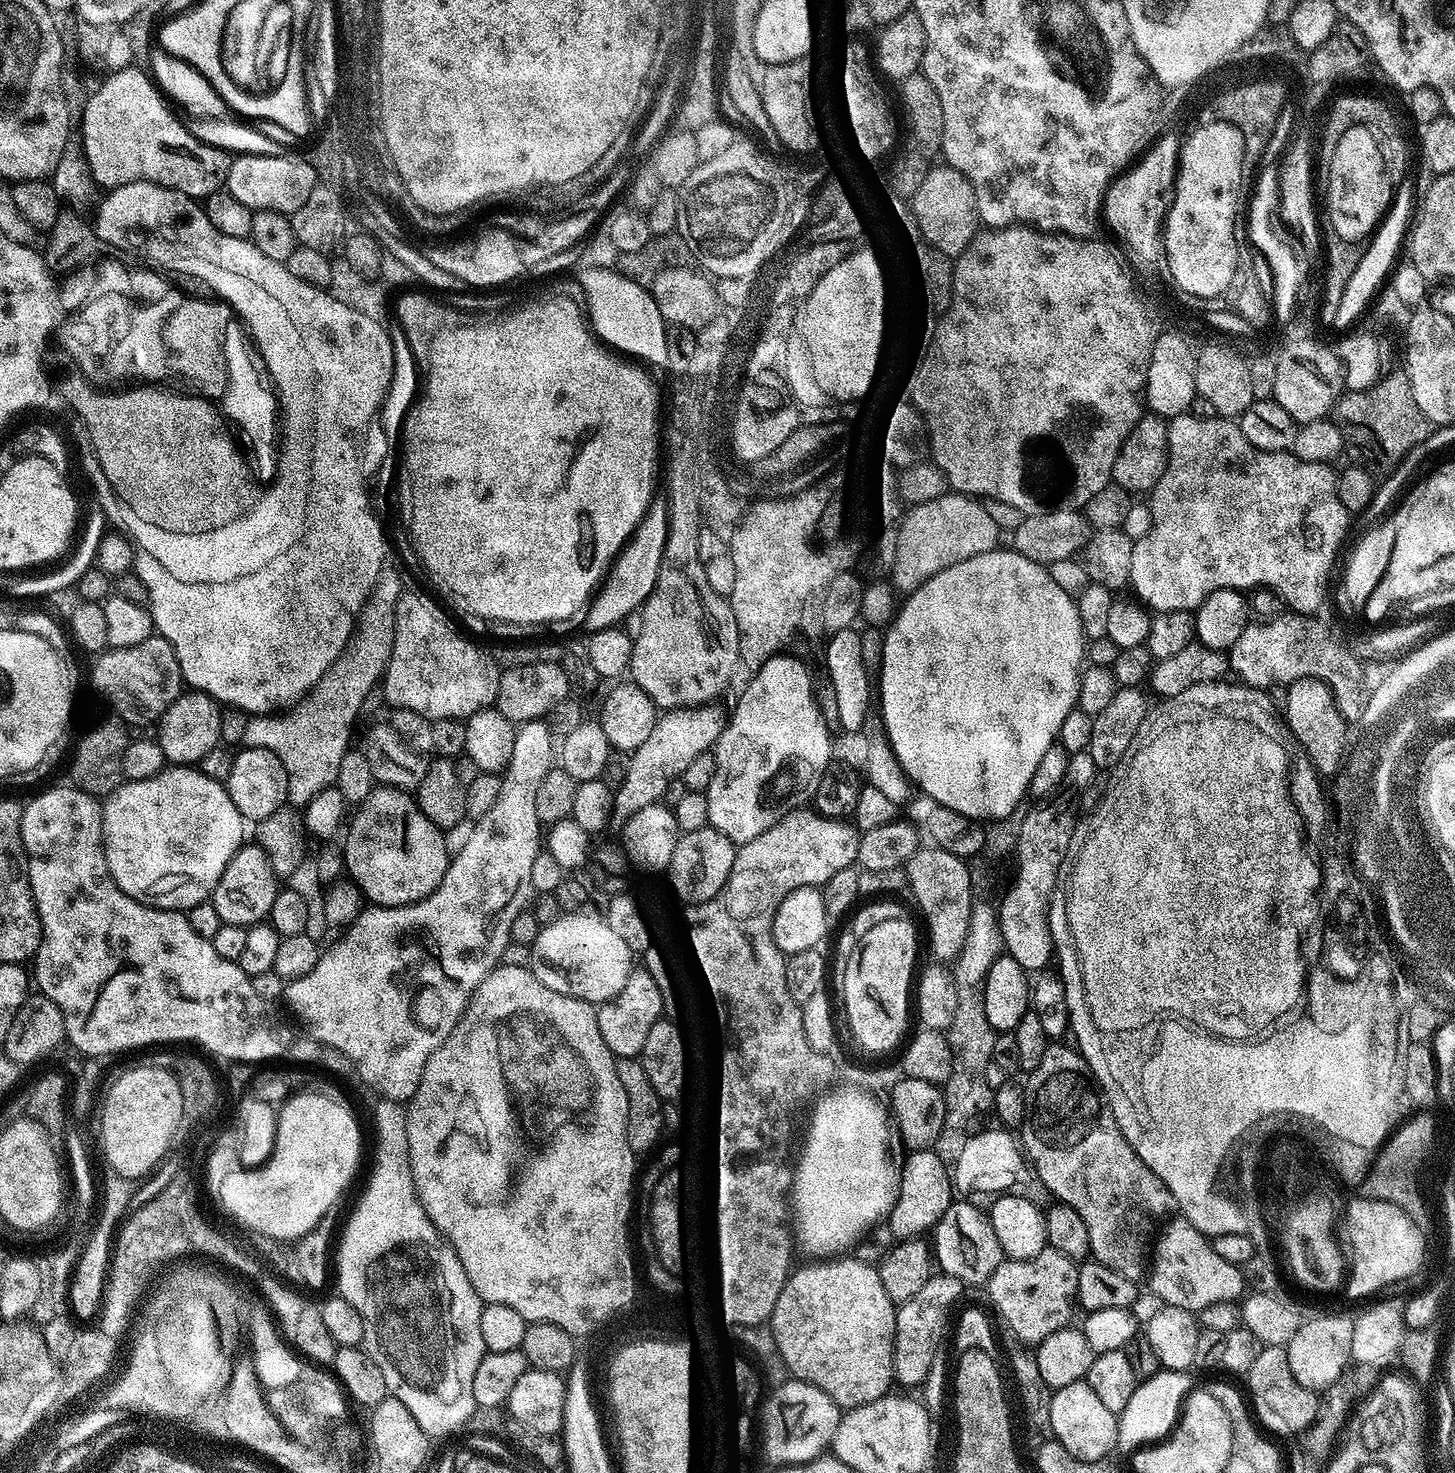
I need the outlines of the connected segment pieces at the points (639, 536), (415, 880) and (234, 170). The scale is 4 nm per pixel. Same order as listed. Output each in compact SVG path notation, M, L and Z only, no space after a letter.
M653 495L645 507L640 523L633 529L632 537L621 549L601 588L585 611L584 619L586 618L586 626L590 631L600 634L613 629L610 627L623 623L629 614L637 611L642 606L640 604L655 593L668 546L668 530L670 523L667 499L663 495Z
M372 782L351 805L348 821L342 827L342 864L348 867L347 878L369 905L378 908L413 908L438 886L450 858L444 850L444 832L422 814L420 801L409 789L387 782Z
M237 156L228 161L222 191L230 198L234 198L234 202L238 202L238 206L242 206L245 212L268 210L279 216L287 217L291 208L302 206L306 200L306 194L312 187L314 187L314 180L310 173L304 170L302 165L294 166L288 158L283 160L259 160L258 158Z

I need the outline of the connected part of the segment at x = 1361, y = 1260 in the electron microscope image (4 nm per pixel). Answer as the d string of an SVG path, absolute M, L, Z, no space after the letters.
M1353 1198L1344 1208L1344 1230L1351 1248L1344 1292L1352 1298L1364 1298L1414 1275L1424 1262L1428 1238L1399 1206L1382 1200Z

